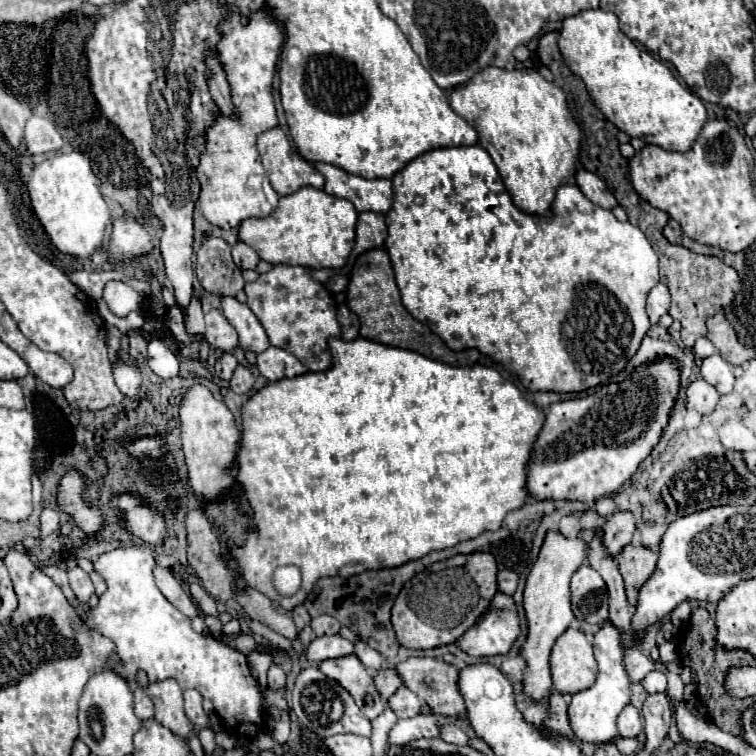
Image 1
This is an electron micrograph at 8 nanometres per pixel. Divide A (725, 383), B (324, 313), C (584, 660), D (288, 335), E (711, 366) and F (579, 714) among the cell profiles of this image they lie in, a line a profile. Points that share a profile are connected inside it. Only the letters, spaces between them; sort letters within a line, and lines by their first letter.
A E
B D
C
F

